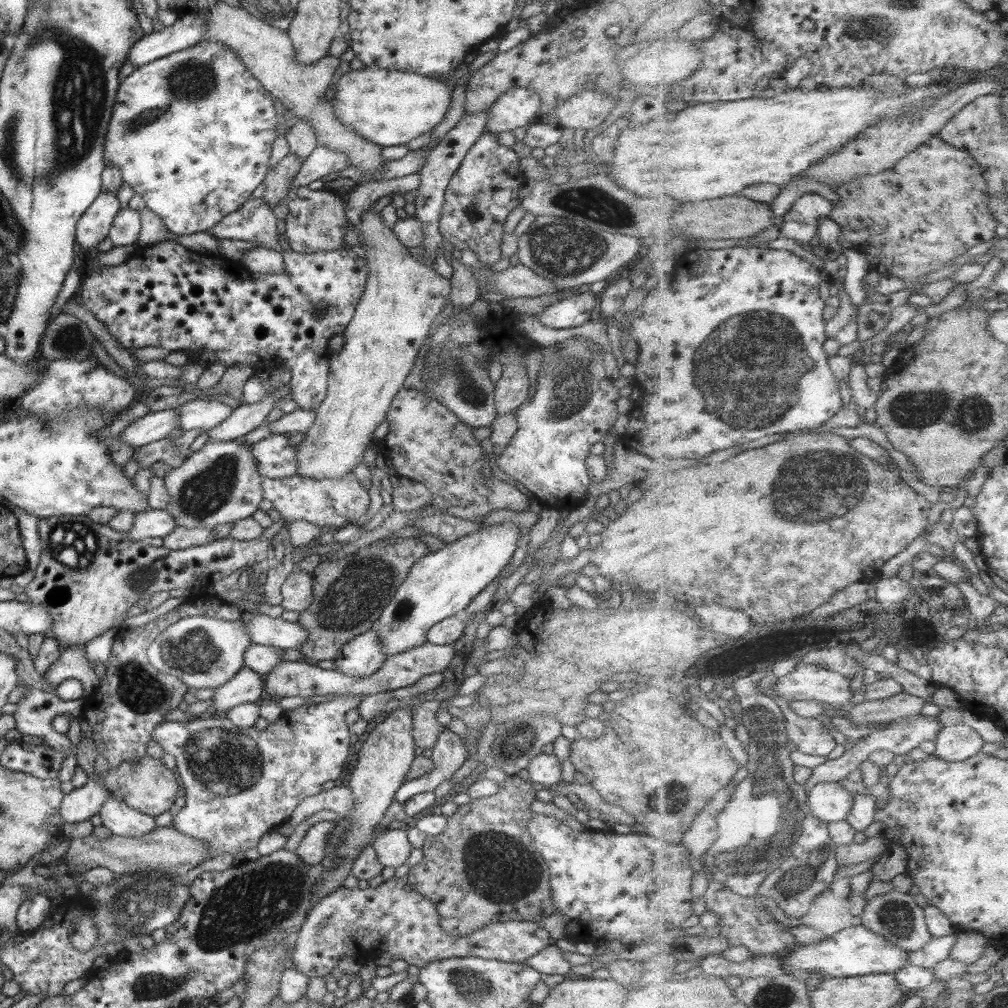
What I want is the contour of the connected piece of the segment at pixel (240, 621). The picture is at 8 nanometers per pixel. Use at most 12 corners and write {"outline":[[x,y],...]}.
{"outline":[[200,613],[159,632],[146,657],[188,688],[217,689],[251,643],[233,621]]}

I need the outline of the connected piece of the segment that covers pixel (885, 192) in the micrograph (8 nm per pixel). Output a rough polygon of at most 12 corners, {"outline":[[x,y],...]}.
{"outline":[[940,135],[832,188],[836,242],[913,292],[999,219]]}

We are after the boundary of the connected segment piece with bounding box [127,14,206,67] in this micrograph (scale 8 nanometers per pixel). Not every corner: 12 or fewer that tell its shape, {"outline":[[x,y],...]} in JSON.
{"outline":[[182,15],[143,35],[127,62],[141,66],[202,40],[206,22]]}

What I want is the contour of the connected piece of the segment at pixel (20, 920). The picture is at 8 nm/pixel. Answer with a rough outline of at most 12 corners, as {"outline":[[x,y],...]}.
{"outline":[[35,893],[16,910],[19,934],[33,932],[51,912],[50,900]]}

